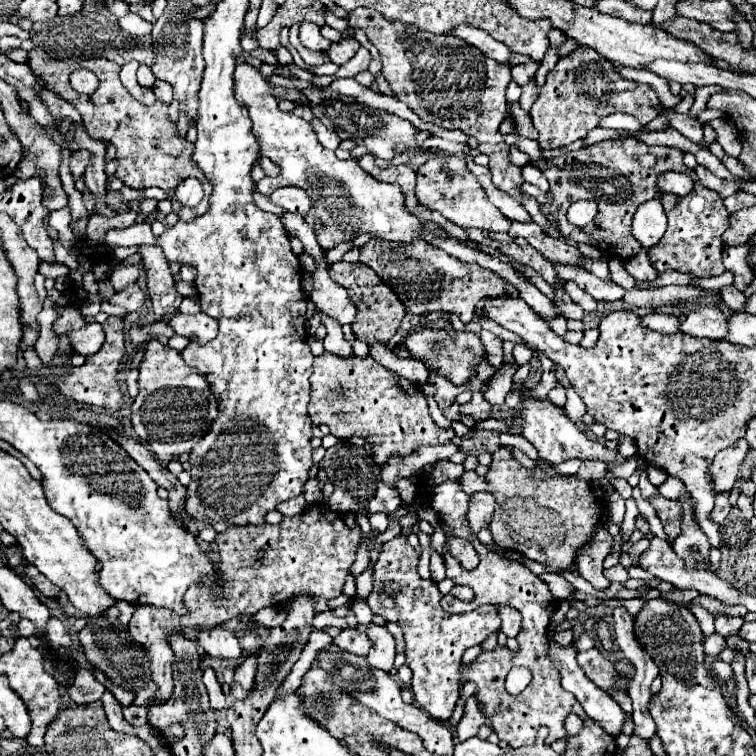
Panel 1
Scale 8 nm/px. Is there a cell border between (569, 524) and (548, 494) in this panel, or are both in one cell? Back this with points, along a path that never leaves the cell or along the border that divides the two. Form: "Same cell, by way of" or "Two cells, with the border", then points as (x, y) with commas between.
Same cell, by way of (569, 523)

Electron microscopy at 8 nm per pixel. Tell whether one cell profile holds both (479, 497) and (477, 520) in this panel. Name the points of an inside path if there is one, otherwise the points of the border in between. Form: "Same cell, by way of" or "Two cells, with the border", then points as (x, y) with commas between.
Same cell, by way of (474, 508)

